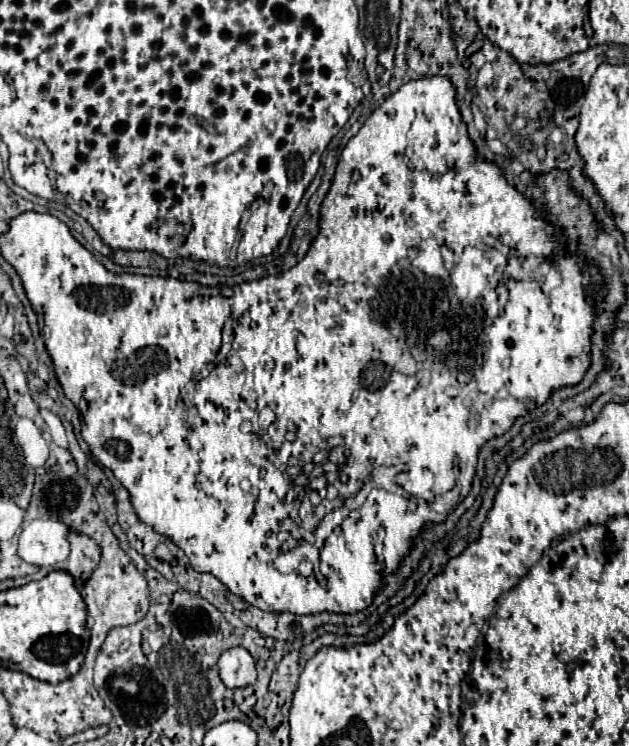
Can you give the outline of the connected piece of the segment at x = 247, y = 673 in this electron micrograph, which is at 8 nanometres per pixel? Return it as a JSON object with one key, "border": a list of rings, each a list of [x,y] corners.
{"border":[[[241,646],[225,650],[221,654],[217,666],[219,666],[221,680],[227,688],[245,688],[245,686],[255,684],[255,680],[257,680],[255,660]]]}

